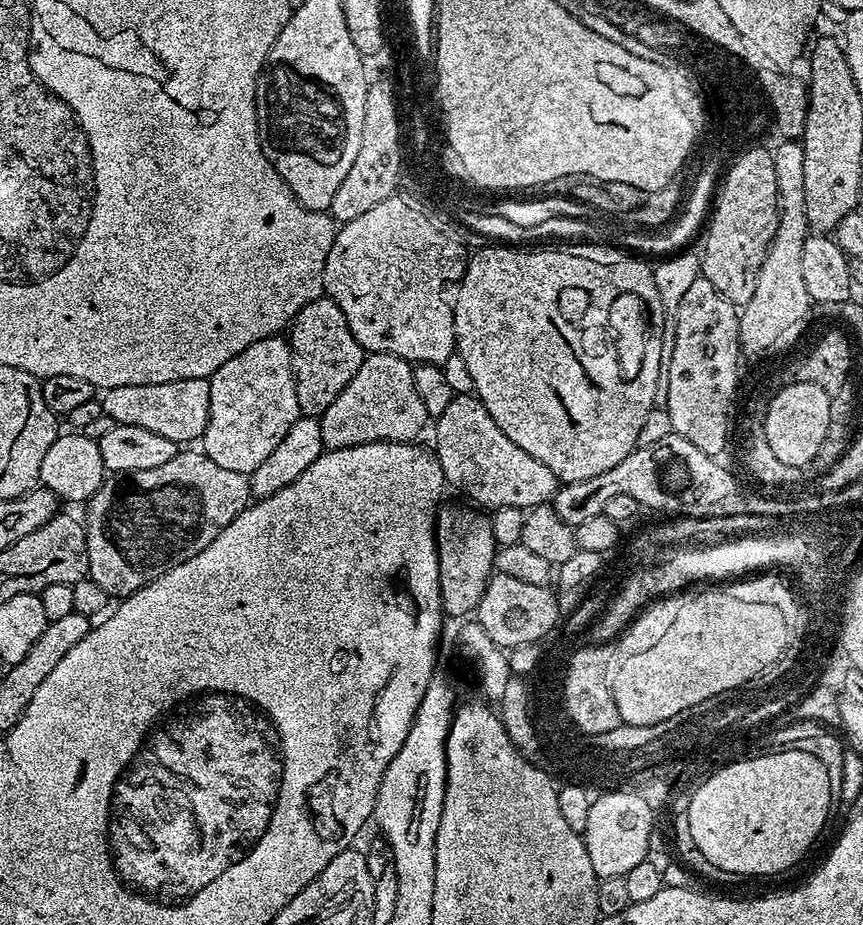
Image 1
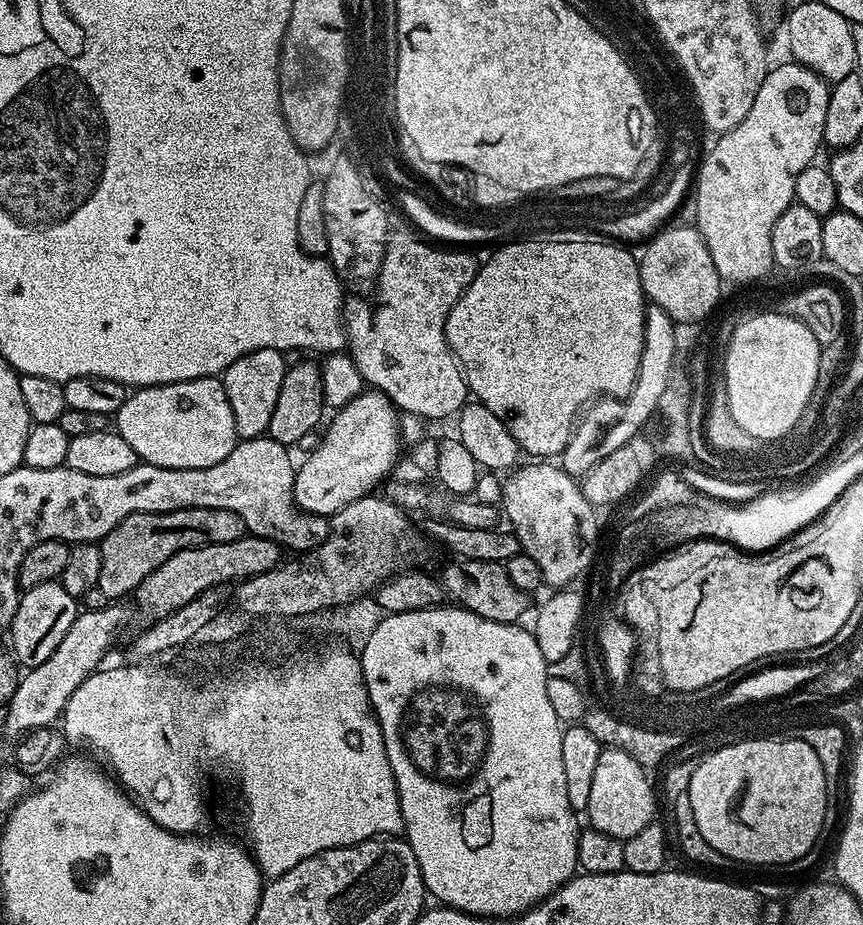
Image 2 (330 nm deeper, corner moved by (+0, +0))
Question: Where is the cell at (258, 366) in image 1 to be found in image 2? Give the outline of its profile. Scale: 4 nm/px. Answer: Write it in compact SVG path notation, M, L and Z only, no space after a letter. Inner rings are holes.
M273 348L254 350L238 358L238 362L222 373L226 398L230 398L230 410L234 410L237 437L249 440L267 433L274 406L278 406L278 390L282 390L282 378L286 371L284 360L285 353Z

